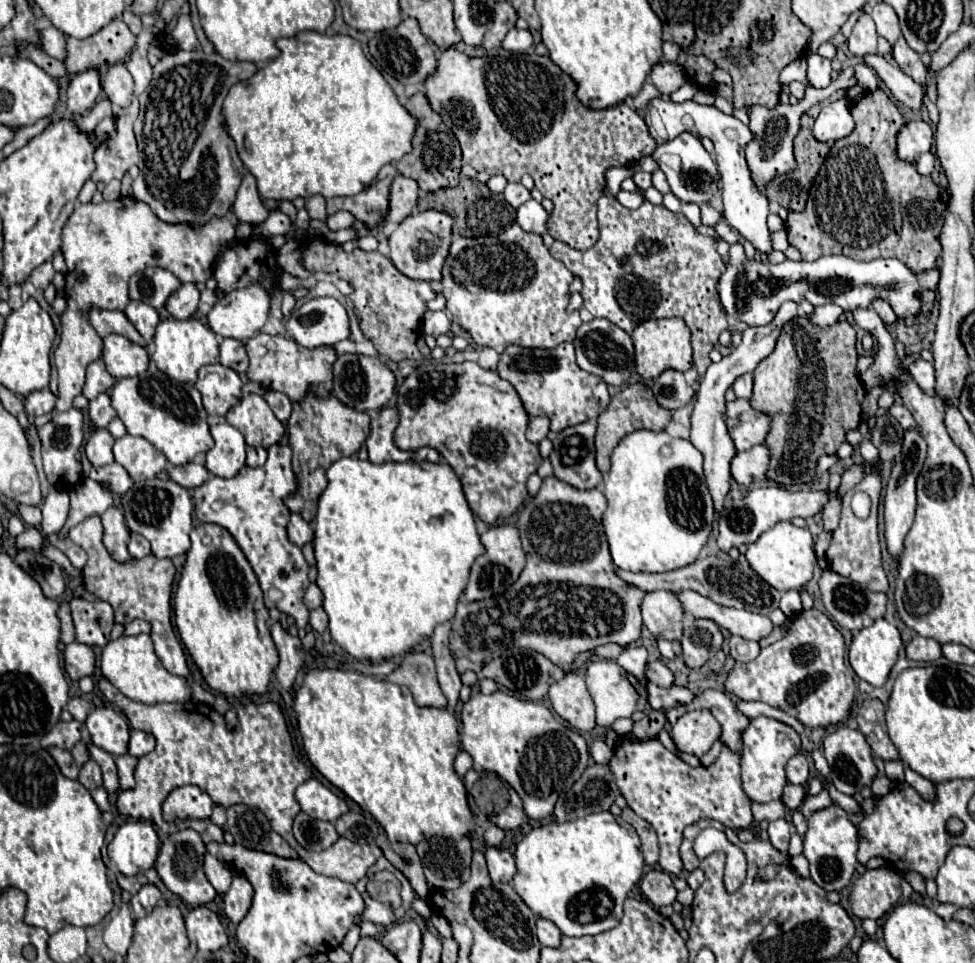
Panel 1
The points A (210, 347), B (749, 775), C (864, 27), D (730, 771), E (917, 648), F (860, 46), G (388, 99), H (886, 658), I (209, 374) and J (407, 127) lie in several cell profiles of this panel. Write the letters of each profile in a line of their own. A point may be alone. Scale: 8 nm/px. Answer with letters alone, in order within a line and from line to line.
A
B
C F
D
E
G J
H
I

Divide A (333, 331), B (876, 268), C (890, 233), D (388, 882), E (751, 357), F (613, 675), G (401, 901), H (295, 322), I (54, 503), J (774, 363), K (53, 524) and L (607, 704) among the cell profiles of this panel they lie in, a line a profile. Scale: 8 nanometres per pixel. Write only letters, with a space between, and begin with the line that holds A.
A H
B
C
D G
E
F L
I K
J

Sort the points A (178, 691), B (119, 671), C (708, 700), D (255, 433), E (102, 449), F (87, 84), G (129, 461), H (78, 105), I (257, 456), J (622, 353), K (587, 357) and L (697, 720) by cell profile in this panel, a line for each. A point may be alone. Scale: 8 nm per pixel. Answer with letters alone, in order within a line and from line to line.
A B
C
D
E
F H
G
I
J K
L

